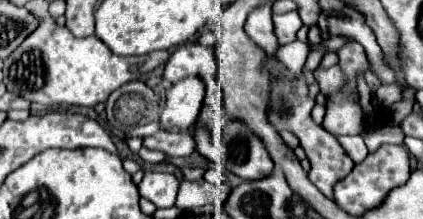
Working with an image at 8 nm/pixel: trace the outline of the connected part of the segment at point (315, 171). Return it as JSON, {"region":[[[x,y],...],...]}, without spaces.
{"region":[[[268,60],[268,70],[270,74],[282,74],[282,76],[288,76],[292,78],[290,82],[272,82],[272,90],[270,90],[270,122],[272,126],[276,126],[276,130],[290,130],[294,132],[298,138],[300,138],[300,146],[304,148],[308,160],[310,160],[310,171],[308,177],[311,182],[328,198],[332,198],[332,188],[338,180],[342,180],[354,166],[352,158],[344,152],[344,148],[338,144],[338,140],[328,134],[322,126],[318,126],[310,112],[314,108],[314,100],[308,98],[308,86],[304,82],[304,78],[300,76],[294,76],[292,72],[288,72],[282,64],[274,64]]]}

